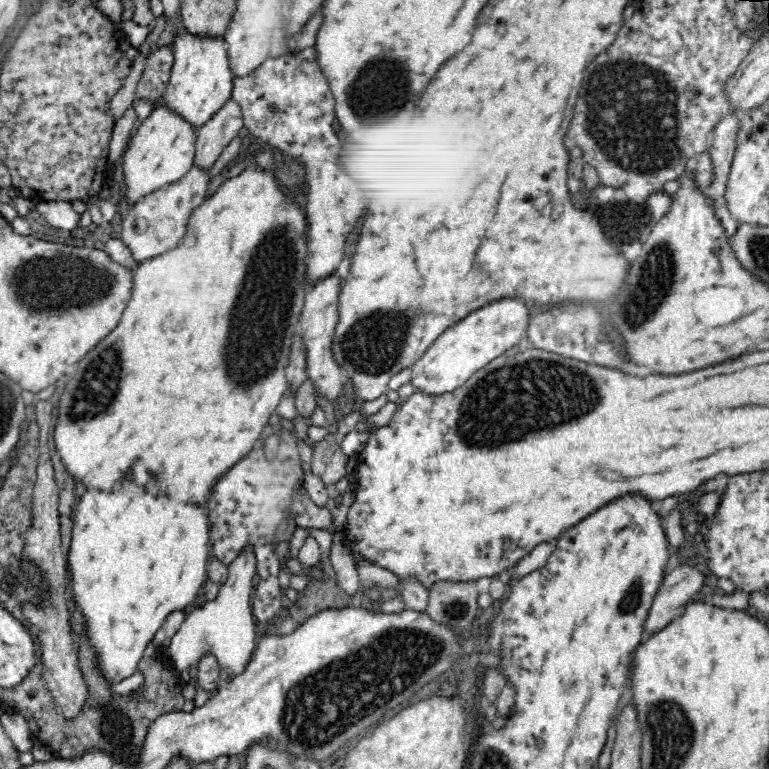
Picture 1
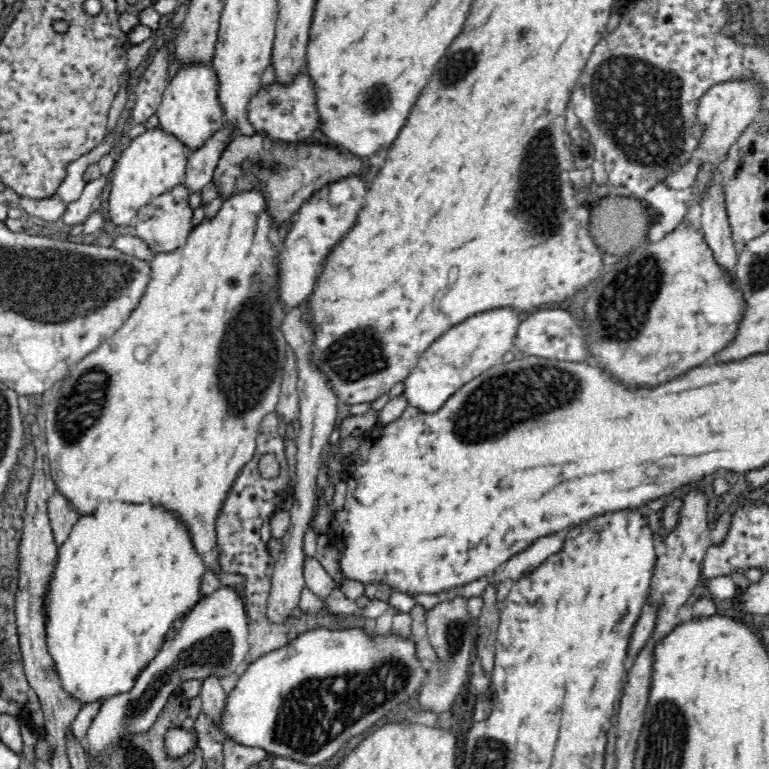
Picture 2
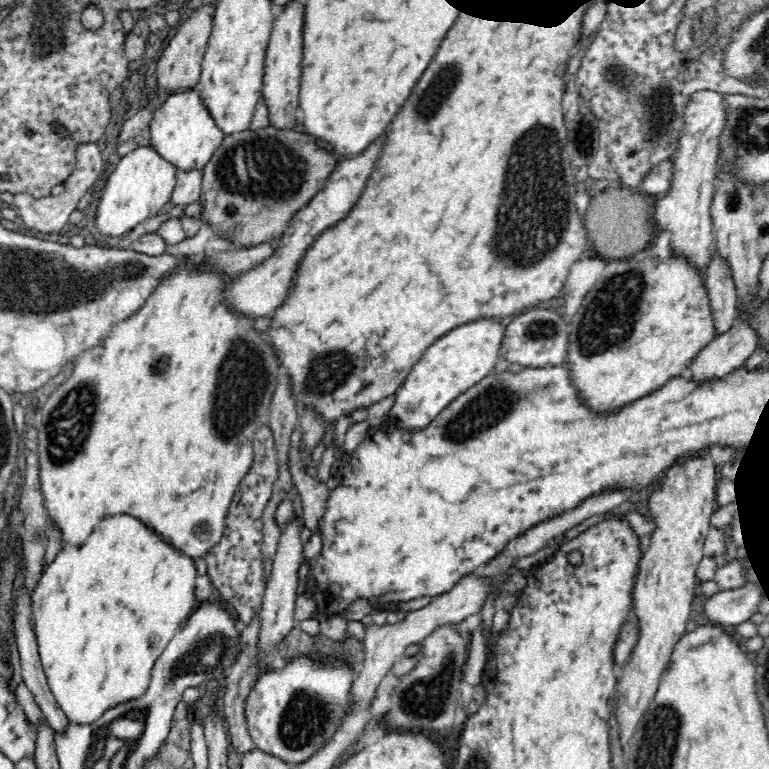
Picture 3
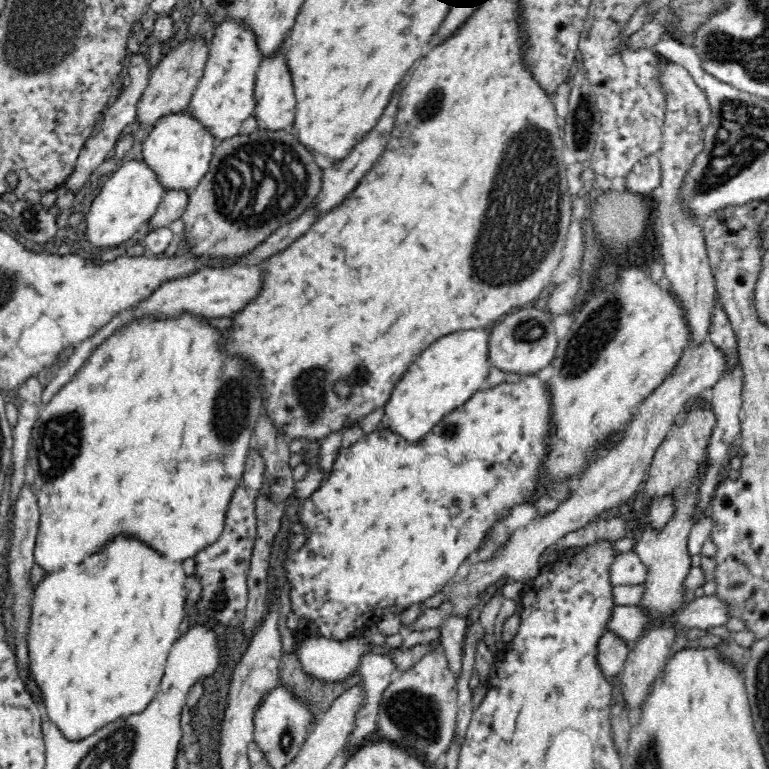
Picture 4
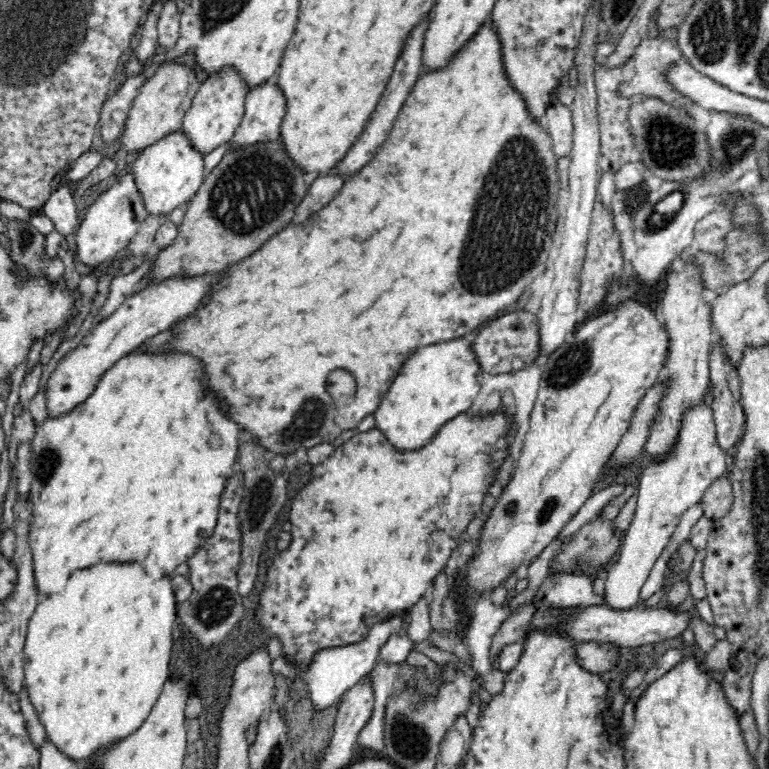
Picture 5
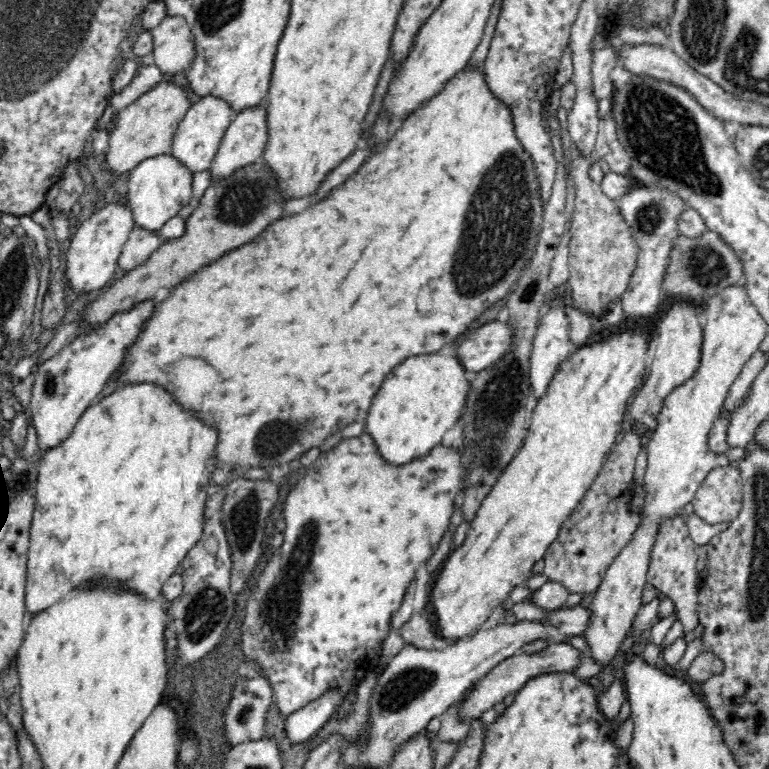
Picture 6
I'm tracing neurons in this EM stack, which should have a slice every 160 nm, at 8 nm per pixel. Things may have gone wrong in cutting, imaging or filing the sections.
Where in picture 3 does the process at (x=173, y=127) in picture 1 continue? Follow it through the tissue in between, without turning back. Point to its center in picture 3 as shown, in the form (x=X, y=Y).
(x=141, y=185)

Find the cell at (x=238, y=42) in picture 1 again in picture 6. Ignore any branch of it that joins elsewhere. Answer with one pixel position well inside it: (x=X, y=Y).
(x=200, y=133)

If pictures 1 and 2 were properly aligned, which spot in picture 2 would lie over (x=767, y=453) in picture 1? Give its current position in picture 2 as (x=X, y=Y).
(x=767, y=453)

